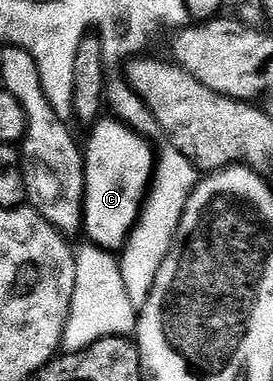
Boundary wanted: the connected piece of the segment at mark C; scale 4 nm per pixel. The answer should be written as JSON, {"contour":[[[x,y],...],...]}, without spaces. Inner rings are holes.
{"contour":[[[100,119],[85,143],[82,232],[90,244],[112,251],[122,250],[139,218],[157,160],[152,142],[118,119]]]}

